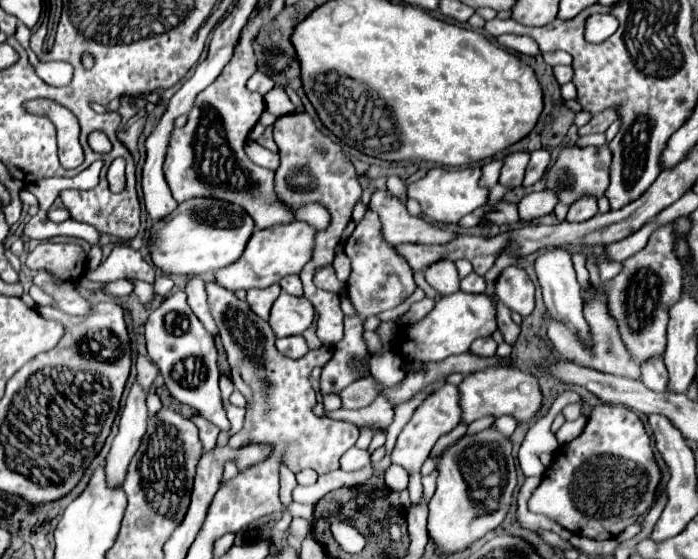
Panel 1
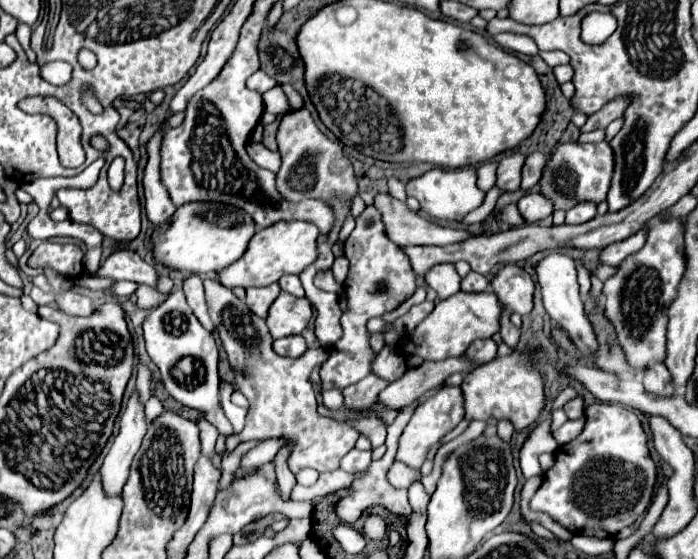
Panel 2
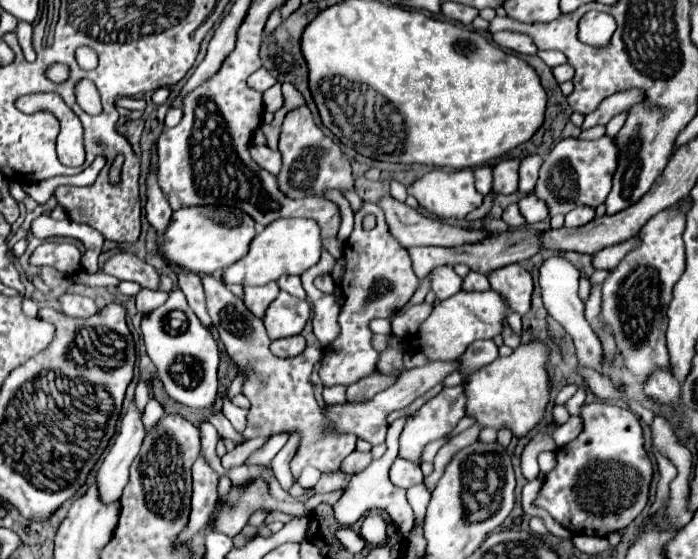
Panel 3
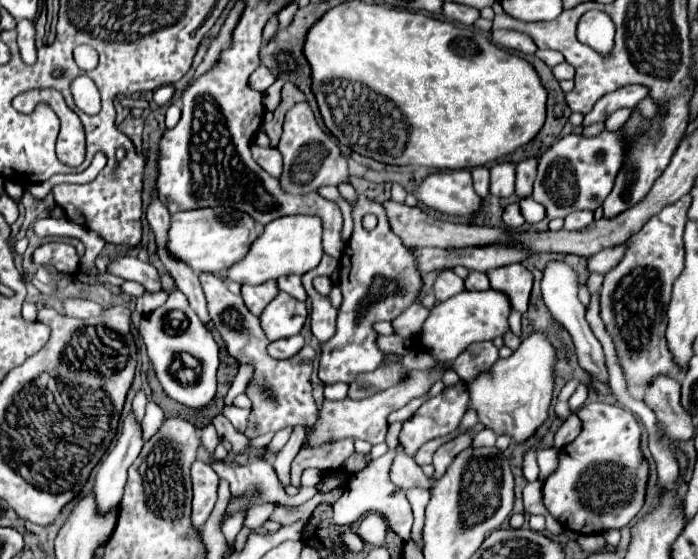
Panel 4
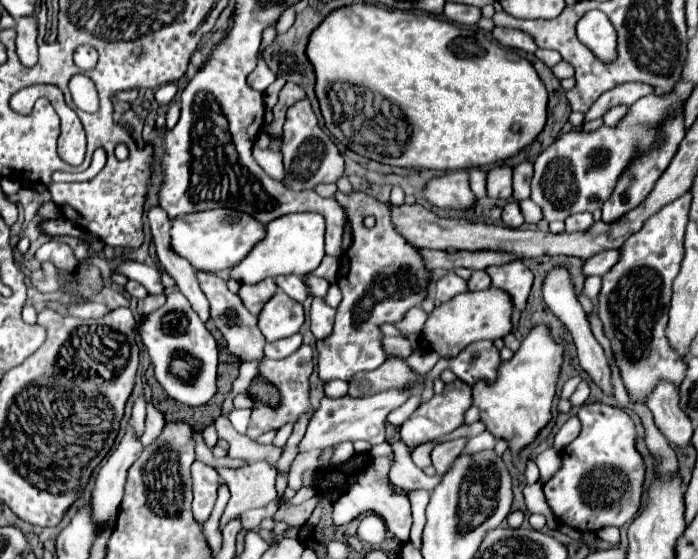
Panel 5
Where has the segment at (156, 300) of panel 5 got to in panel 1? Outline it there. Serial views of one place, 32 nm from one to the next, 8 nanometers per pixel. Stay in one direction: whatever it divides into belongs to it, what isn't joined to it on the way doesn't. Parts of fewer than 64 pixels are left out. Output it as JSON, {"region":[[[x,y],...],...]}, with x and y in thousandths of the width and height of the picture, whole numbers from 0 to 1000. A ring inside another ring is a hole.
{"region":[[[186,501],[192,508],[192,526],[201,533],[203,544],[212,544],[221,533],[221,515],[203,501]]]}

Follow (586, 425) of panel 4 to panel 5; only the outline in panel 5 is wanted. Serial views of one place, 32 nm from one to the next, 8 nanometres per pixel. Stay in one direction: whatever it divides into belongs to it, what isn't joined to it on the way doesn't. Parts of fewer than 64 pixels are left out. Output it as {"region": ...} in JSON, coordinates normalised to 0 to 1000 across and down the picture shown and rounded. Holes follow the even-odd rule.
{"region":[[[860,719],[837,723],[825,744],[834,755],[831,780],[805,805],[802,841],[779,866],[782,902],[788,905],[788,912],[799,934],[825,945],[828,952],[857,952],[868,941],[888,945],[911,923],[911,916],[917,912],[917,902],[920,902],[920,869],[923,869],[923,852],[926,852],[926,830],[923,830],[917,809],[911,805],[911,780],[914,780],[911,758],[903,748],[903,741],[894,737],[891,730],[860,723]]]}

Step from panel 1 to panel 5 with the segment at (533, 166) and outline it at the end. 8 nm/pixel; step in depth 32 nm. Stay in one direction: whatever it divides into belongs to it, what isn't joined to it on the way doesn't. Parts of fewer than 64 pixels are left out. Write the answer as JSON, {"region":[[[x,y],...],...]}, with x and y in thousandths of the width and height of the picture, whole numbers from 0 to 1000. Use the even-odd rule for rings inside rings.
{"region":[[[748,290],[736,301],[736,354],[759,354],[759,322],[762,322],[762,290]]]}

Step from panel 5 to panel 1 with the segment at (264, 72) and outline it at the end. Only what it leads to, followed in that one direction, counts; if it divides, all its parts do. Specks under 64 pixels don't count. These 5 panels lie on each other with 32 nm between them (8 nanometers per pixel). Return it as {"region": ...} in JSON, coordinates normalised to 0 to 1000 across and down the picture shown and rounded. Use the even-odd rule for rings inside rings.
{"region":[[[367,129],[358,143],[355,143],[355,157],[361,161],[361,165],[370,165],[370,168],[381,168],[381,165],[387,165],[390,157],[393,157],[393,147],[390,147],[390,140],[387,136],[381,136],[381,132],[375,132],[375,129]]]}

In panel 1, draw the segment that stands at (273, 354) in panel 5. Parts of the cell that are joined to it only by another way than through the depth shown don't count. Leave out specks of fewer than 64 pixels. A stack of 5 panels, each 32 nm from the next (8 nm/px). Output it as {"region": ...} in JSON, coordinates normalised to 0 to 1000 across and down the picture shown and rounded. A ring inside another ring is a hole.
{"region":[[[415,601],[415,605],[398,605],[395,623],[413,637],[413,640],[436,640],[441,633],[441,615],[433,601]]]}

